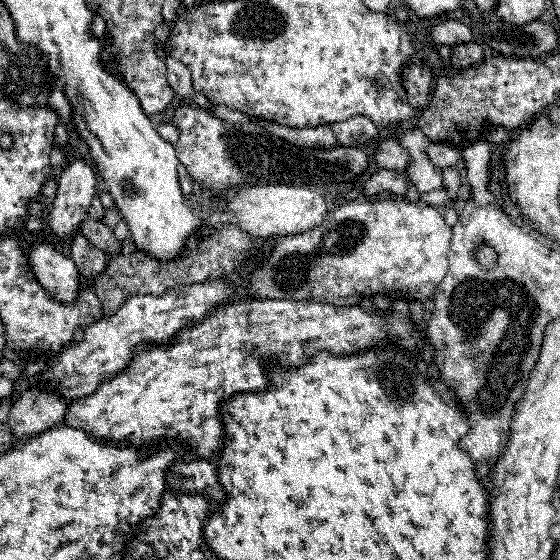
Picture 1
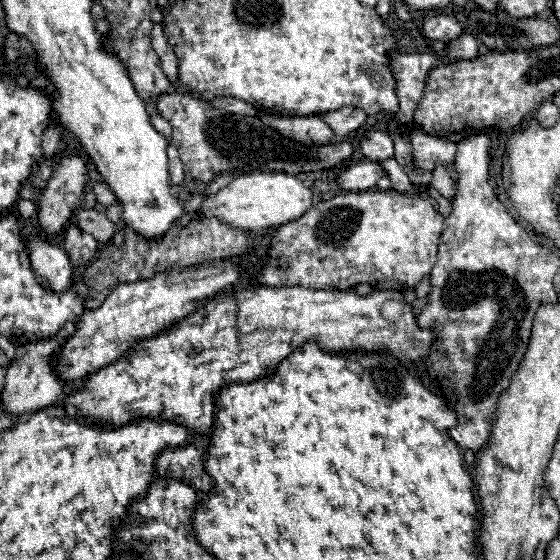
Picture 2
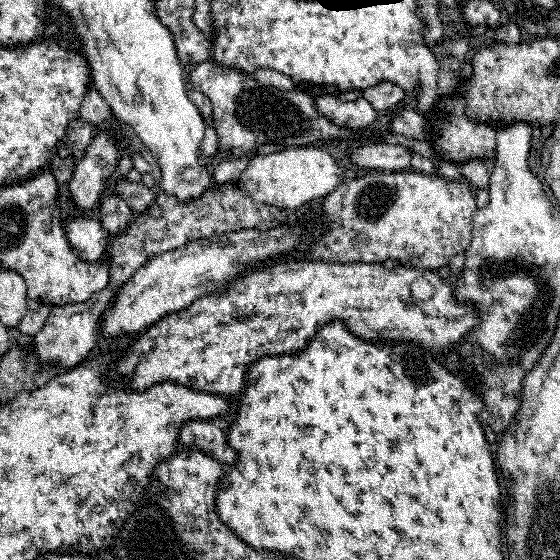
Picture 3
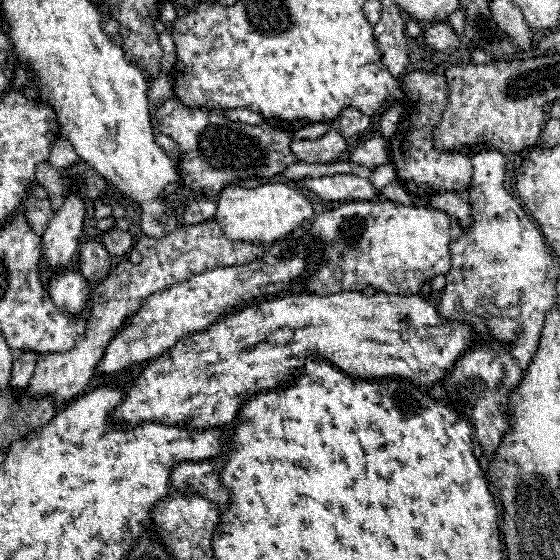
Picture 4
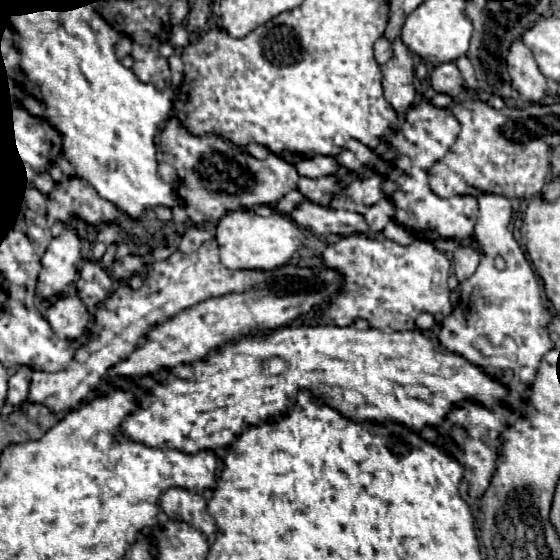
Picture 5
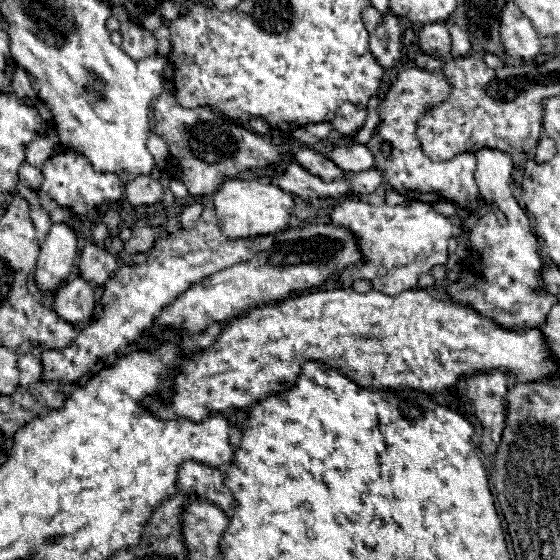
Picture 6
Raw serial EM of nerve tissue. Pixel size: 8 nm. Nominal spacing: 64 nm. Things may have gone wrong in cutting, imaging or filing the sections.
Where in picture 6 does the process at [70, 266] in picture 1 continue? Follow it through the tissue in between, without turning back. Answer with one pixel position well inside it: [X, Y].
[75, 301]

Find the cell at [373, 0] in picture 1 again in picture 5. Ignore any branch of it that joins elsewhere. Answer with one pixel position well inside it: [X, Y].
[383, 51]

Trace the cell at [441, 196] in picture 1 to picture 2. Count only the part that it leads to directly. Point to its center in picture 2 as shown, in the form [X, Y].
[400, 181]

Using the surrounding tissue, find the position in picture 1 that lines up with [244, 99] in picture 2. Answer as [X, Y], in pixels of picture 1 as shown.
[252, 110]

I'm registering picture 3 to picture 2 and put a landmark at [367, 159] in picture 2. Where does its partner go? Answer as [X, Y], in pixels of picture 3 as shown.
[403, 139]

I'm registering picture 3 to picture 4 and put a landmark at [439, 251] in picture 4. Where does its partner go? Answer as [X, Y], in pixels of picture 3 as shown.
[462, 226]

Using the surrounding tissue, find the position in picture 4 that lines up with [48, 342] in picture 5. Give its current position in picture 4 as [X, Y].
[53, 323]

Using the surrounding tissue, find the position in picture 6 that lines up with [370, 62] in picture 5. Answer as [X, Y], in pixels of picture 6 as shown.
[360, 26]

